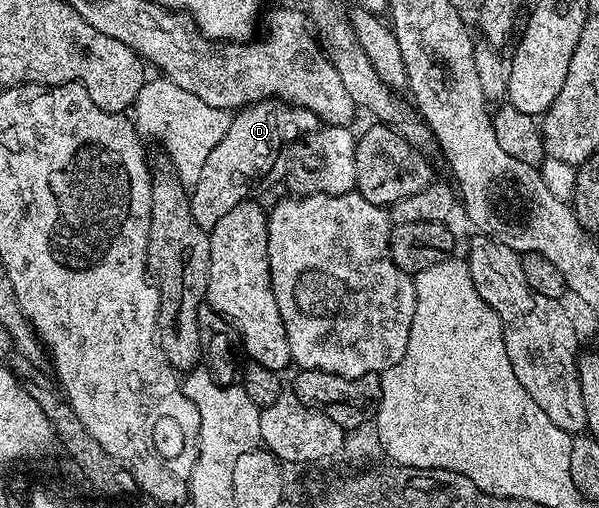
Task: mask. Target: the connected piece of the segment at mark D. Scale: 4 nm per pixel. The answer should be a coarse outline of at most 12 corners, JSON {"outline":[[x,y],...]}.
{"outline":[[256,101],[233,116],[191,186],[198,227],[249,200],[280,148],[321,128]]}

